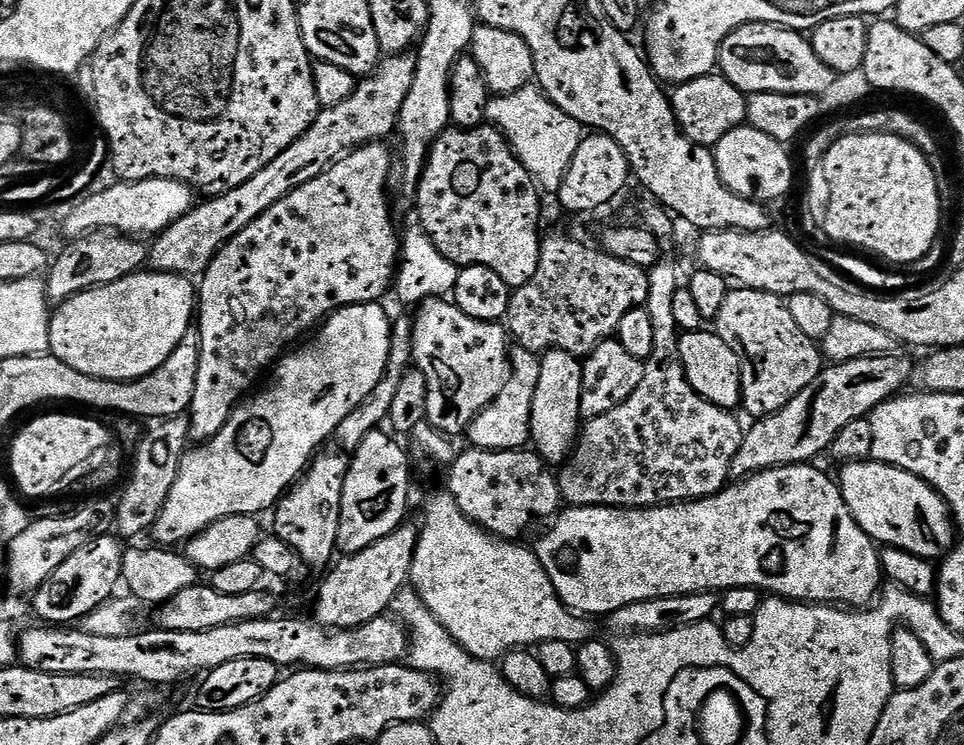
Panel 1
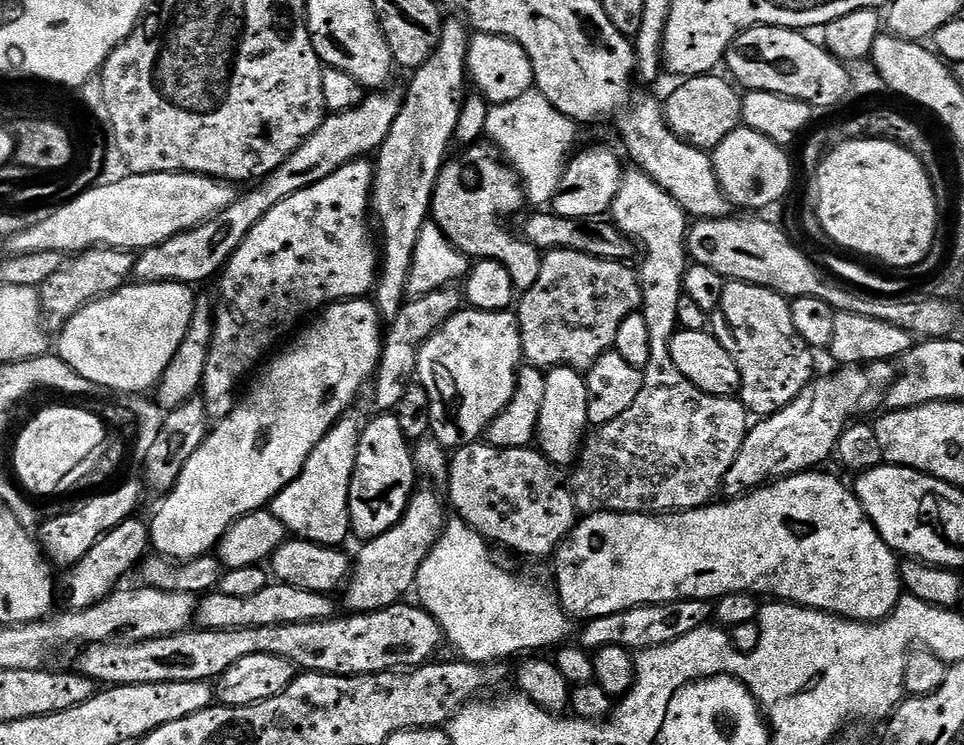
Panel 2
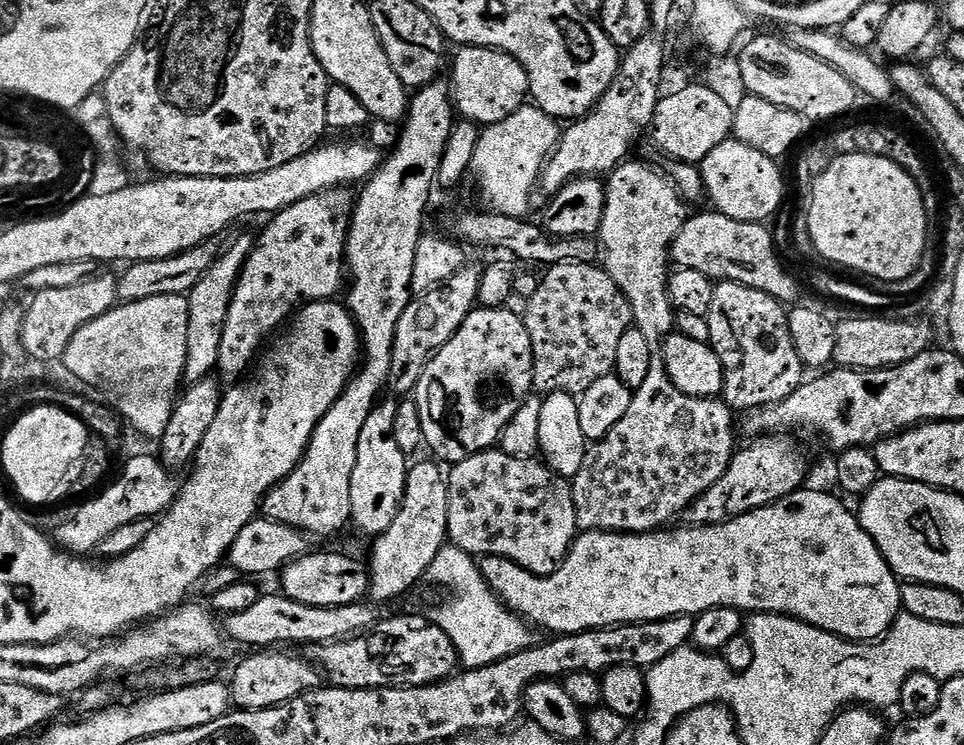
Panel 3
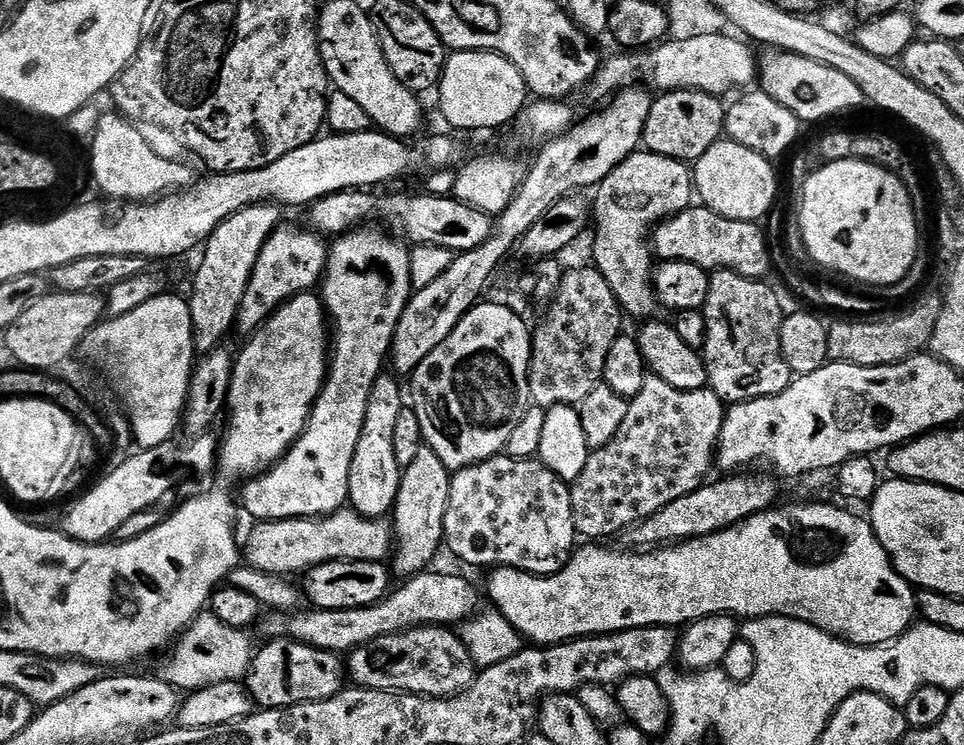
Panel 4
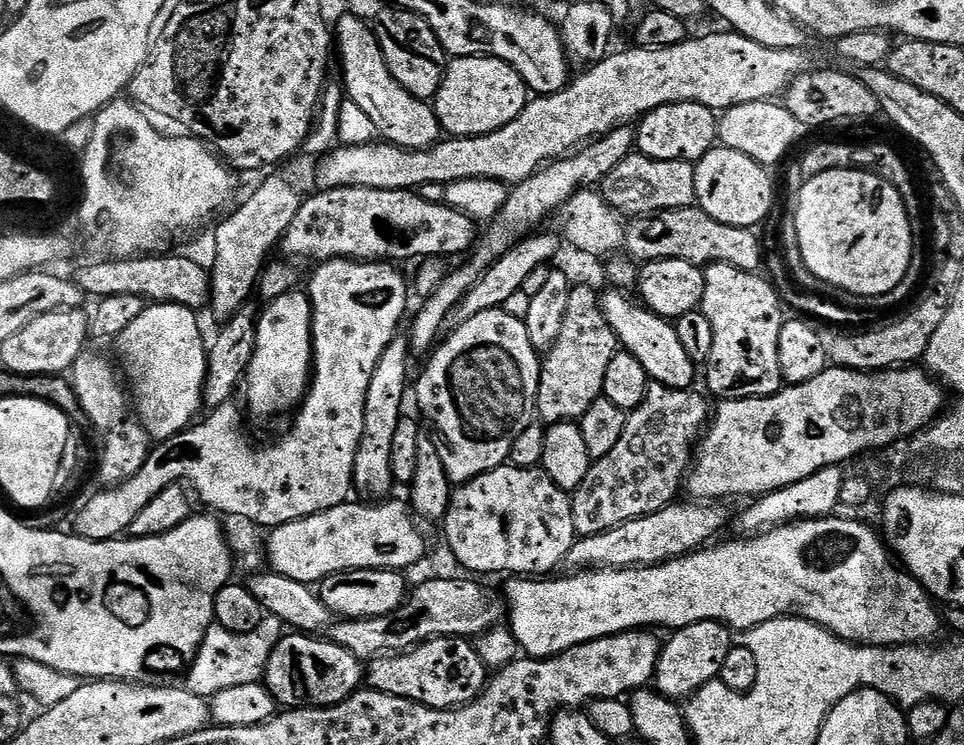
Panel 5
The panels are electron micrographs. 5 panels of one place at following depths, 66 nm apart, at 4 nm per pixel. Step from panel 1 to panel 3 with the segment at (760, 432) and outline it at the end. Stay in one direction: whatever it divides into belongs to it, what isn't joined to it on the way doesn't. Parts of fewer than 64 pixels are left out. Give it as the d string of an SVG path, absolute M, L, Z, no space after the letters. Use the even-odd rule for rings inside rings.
M765 434L755 437L748 443L752 444L746 445L745 448L743 445L739 450L733 452L726 474L722 474L722 478L718 478L718 482L714 482L710 490L706 490L684 511L682 520L685 525L721 524L724 520L732 520L747 512L765 508L767 504L776 504L790 493L801 491L805 487L804 479L808 476L808 456L800 449L799 442L792 437L792 434Z

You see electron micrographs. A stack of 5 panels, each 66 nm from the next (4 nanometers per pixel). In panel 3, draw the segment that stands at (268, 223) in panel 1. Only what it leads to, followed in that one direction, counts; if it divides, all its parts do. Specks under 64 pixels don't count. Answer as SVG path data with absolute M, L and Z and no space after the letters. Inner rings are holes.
M344 186L329 188L326 192L317 192L302 202L283 208L269 219L272 221L265 226L264 233L255 237L252 252L240 272L232 295L230 314L226 314L226 330L222 330L222 346L218 350L216 372L225 381L239 381L253 367L258 353L265 347L264 339L279 324L287 325L304 305L339 297L340 287L342 292L346 284L348 226L354 211L354 196L348 192L351 191Z

